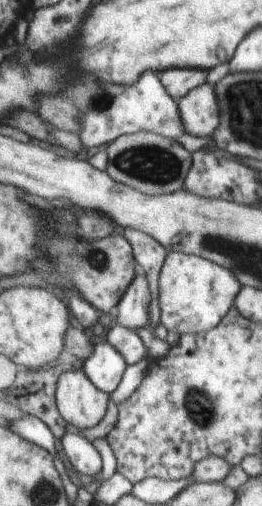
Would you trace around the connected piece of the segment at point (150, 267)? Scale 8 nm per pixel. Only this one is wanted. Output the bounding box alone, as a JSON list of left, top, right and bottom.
[123,228,167,335]

